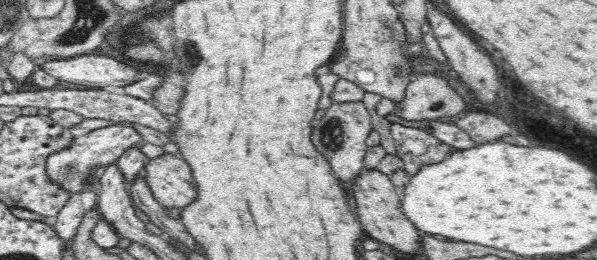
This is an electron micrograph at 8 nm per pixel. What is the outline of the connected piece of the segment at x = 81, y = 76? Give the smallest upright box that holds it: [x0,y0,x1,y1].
[37,52,144,91]

